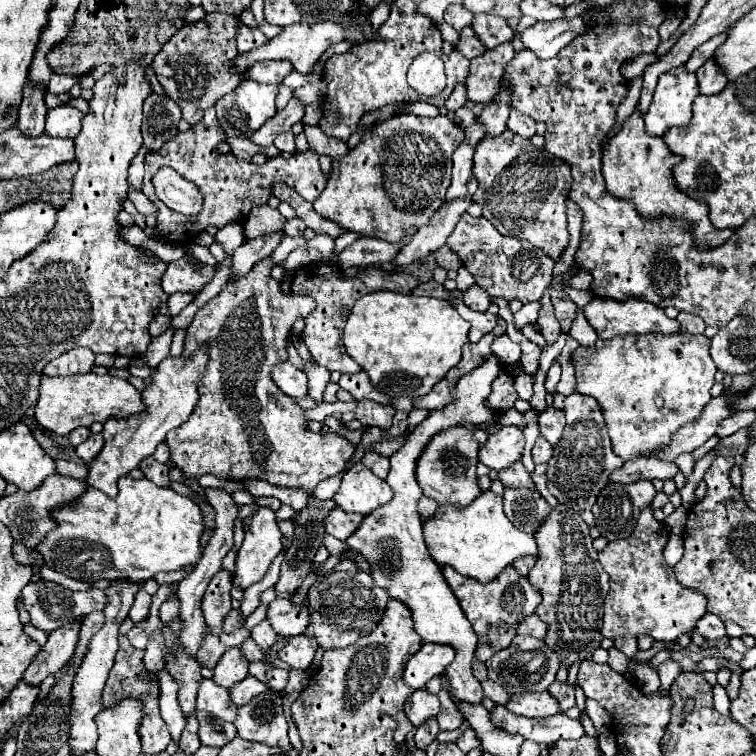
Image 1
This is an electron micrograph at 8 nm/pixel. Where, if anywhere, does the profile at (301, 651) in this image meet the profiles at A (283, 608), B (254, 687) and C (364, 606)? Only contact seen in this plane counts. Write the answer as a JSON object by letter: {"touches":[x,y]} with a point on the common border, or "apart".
{"A":{"touches":[296,635]},"B":"apart","C":{"touches":[313,638]}}

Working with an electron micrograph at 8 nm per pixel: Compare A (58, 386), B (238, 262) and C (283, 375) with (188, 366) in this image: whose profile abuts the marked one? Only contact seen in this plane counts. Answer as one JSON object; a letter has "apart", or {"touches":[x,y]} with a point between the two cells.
{"A":{"touches":[132,414]},"B":"apart","C":"apart"}

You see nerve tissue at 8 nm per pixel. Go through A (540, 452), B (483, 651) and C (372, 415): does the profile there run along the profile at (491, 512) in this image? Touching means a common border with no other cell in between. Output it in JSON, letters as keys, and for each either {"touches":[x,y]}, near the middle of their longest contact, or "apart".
{"A":"apart","B":{"touches":[475,578]},"C":"apart"}

